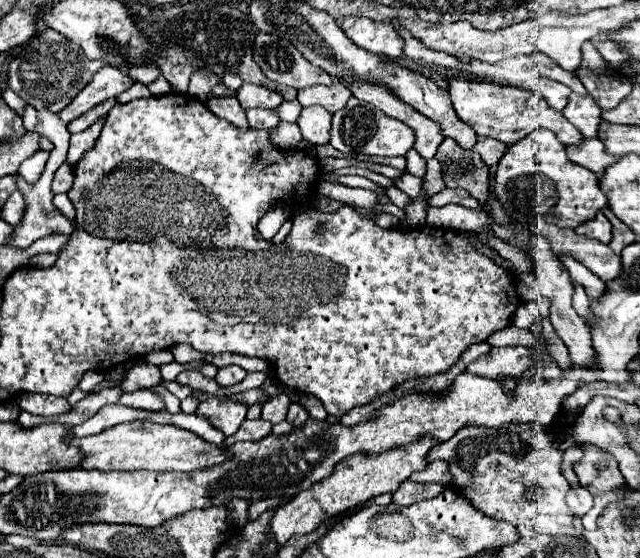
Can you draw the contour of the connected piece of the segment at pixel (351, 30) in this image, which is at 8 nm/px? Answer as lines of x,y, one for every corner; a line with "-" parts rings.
346,18
342,30
356,46
368,52
388,58
400,58
404,54
404,38
390,24
376,24
368,18

